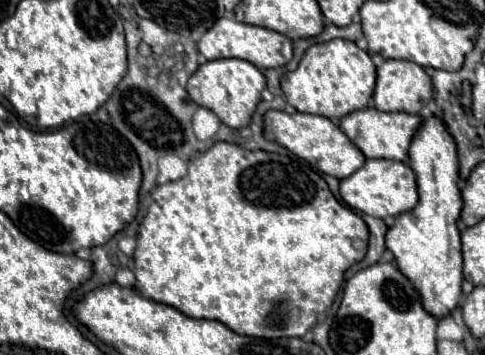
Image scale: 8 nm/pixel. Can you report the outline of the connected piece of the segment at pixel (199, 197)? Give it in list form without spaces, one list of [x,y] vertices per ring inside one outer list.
[[[218,141],[204,155],[192,159],[188,163],[188,173],[172,183],[158,185],[152,191],[152,205],[142,221],[144,231],[140,231],[138,245],[134,251],[134,275],[136,289],[156,301],[178,309],[180,313],[194,319],[216,319],[230,327],[238,335],[260,337],[260,339],[278,339],[278,337],[304,337],[308,329],[312,329],[318,321],[318,313],[324,313],[336,299],[340,285],[344,283],[344,273],[358,261],[364,259],[368,249],[368,225],[362,217],[358,217],[352,209],[338,203],[338,199],[328,189],[324,177],[316,173],[306,161],[298,157],[288,157],[280,153],[268,151],[248,151],[234,143]]]

